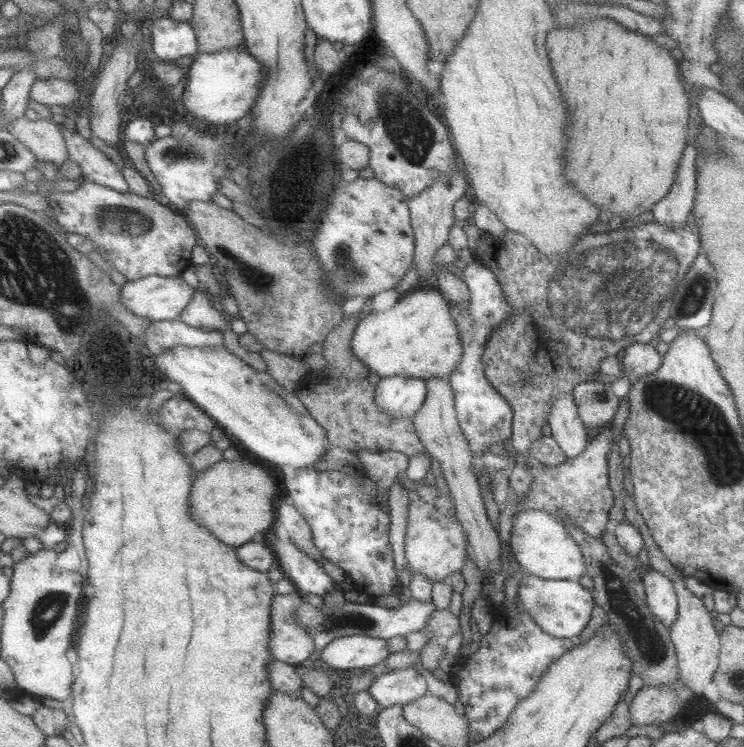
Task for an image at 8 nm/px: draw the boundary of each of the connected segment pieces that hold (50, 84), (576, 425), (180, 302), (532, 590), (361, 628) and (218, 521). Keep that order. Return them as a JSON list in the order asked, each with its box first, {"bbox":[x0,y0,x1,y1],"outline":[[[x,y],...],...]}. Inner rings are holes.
[{"bbox":[31,76,81,107],"outline":[[[54,76],[46,79],[38,79],[33,85],[31,92],[32,100],[48,107],[57,104],[59,106],[73,107],[73,102],[79,102],[81,94],[76,82],[72,80],[61,80]]]},{"bbox":[548,392,587,458],"outline":[[[560,392],[554,400],[548,418],[551,436],[566,458],[581,454],[587,443],[587,429],[578,417],[570,392]]]},{"bbox":[121,275,197,321],"outline":[[[151,275],[127,281],[121,287],[121,303],[133,314],[153,321],[180,319],[197,289],[183,278]]]},{"bbox":[518,574,594,640],"outline":[[[524,574],[518,584],[518,602],[531,620],[553,638],[574,640],[589,622],[594,602],[592,593],[578,581],[545,580],[533,575]]]},{"bbox":[296,598,436,652],"outline":[[[301,598],[301,603],[296,608],[296,617],[301,626],[315,638],[316,648],[321,652],[337,638],[362,634],[374,638],[391,640],[395,636],[404,636],[413,631],[418,631],[425,626],[430,614],[436,608],[431,602],[419,602],[411,598],[406,603],[401,602],[395,609],[384,608],[373,604],[349,603],[342,606],[331,606],[329,603],[322,607],[315,607],[309,604],[306,599]]]},{"bbox":[191,458,281,547],"outline":[[[240,458],[223,460],[195,478],[191,494],[192,518],[211,530],[221,542],[240,547],[273,529],[277,519],[273,504],[281,498],[279,494],[281,488],[269,470]]]}]

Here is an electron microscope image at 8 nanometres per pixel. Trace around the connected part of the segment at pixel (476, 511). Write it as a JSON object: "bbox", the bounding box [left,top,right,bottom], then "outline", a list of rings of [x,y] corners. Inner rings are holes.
{"bbox":[411,377,499,592],"outline":[[[433,377],[426,380],[427,396],[424,398],[420,409],[411,417],[415,431],[424,444],[425,454],[440,463],[440,470],[450,493],[452,502],[455,503],[455,517],[464,532],[466,544],[471,552],[471,558],[476,566],[483,570],[483,592],[487,580],[499,572],[499,539],[485,514],[485,507],[479,493],[476,475],[471,471],[473,454],[467,447],[467,441],[460,431],[454,398],[447,377]]]}

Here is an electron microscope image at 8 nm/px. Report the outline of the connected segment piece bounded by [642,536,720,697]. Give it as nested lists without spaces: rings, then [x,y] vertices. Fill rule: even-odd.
[[[650,536],[647,540],[642,541],[647,551],[649,568],[655,569],[664,577],[667,577],[674,586],[677,599],[677,618],[671,623],[668,632],[670,633],[670,640],[673,643],[676,655],[679,681],[685,685],[685,688],[691,691],[693,696],[701,697],[705,687],[712,682],[720,654],[719,635],[711,623],[714,613],[707,611],[703,607],[701,598],[693,596],[684,587],[685,575],[667,560],[667,557],[655,544],[653,537]]]

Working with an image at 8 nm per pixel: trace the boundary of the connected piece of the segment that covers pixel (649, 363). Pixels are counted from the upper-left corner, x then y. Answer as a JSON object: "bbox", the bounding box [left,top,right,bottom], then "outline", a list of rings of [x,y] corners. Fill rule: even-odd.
{"bbox":[622,343,662,382],"outline":[[[631,343],[625,348],[623,358],[622,377],[629,382],[651,374],[659,368],[662,356],[655,351],[653,343]]]}

